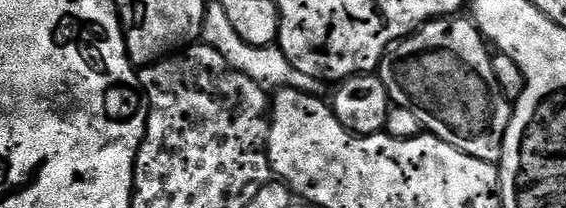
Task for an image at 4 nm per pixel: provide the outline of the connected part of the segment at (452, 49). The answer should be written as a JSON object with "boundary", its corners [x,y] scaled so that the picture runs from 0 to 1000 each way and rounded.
{"boundary":[[[818,87],[758,96],[714,192],[691,216],[677,264],[666,356],[673,394],[680,394],[680,433],[687,433],[693,505],[730,529],[730,548],[744,567],[749,620],[760,649],[793,683],[793,702],[836,760],[880,793],[889,750],[892,625],[903,582],[906,500],[883,433],[878,375],[871,356],[869,255],[860,250],[862,216],[853,159],[830,91],[811,91]]]}

